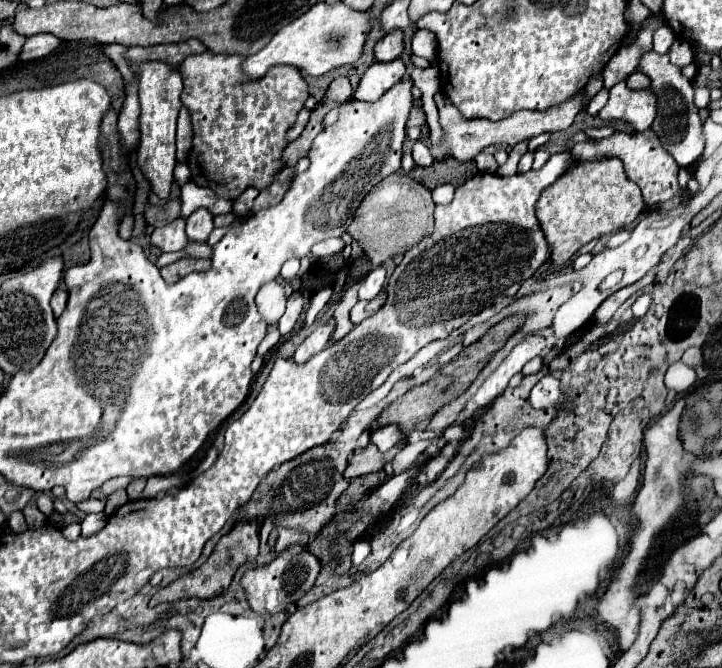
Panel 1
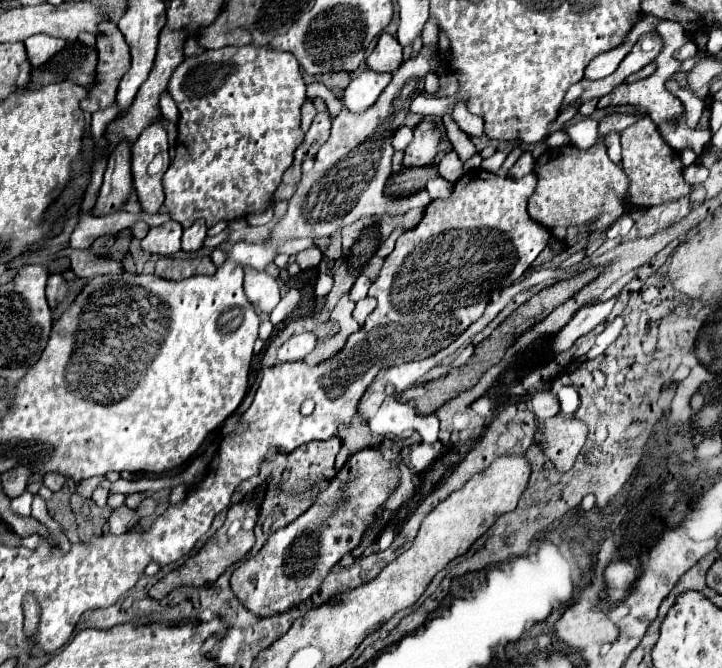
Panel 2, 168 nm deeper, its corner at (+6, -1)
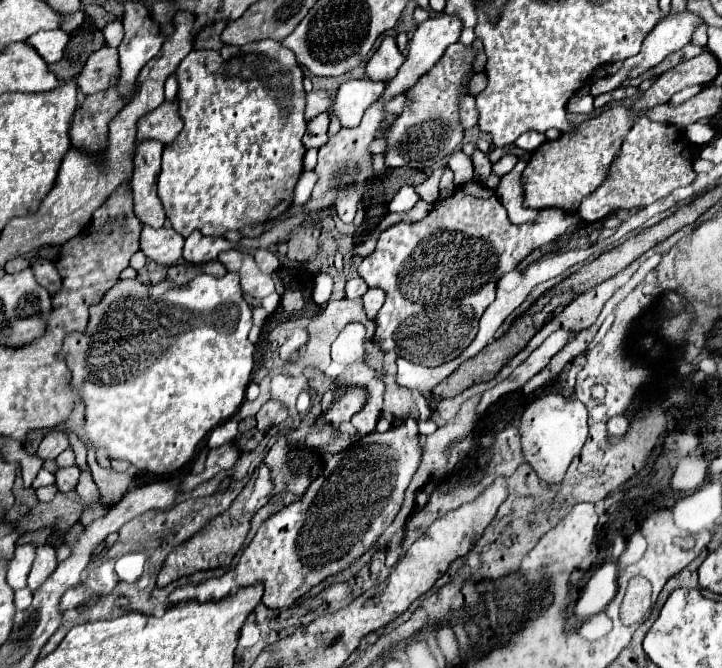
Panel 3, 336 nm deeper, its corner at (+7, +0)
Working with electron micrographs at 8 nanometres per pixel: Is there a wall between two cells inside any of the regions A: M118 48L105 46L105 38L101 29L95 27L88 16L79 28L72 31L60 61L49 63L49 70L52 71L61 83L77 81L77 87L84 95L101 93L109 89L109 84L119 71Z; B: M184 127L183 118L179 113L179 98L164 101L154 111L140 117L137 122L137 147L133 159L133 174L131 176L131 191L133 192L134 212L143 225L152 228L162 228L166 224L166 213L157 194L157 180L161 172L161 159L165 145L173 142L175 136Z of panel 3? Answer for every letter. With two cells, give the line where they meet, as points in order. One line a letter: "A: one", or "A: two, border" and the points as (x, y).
A: two, border (104, 45), (100, 46), (87, 58), (75, 79)
B: two, border (137, 144), (144, 140), (157, 139), (164, 145)

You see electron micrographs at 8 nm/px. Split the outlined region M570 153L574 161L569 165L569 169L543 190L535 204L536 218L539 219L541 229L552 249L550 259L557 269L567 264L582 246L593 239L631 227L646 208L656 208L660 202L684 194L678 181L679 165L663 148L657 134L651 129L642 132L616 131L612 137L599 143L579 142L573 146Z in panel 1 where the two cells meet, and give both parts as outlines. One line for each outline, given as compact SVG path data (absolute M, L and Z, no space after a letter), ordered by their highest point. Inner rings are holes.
M651 129L642 132L616 131L612 137L605 138L599 143L579 142L573 146L570 153L574 159L581 160L593 160L601 157L619 158L623 162L627 177L641 189L647 209L656 208L660 202L666 202L678 194L684 194L678 181L679 165L673 156L670 156L669 152L663 148L657 134L653 133Z
M601 157L593 160L574 159L569 169L553 184L547 186L535 204L536 218L545 233L551 251L551 261L555 268L563 267L578 250L593 239L631 227L646 210L641 189L627 177L623 162L617 157Z

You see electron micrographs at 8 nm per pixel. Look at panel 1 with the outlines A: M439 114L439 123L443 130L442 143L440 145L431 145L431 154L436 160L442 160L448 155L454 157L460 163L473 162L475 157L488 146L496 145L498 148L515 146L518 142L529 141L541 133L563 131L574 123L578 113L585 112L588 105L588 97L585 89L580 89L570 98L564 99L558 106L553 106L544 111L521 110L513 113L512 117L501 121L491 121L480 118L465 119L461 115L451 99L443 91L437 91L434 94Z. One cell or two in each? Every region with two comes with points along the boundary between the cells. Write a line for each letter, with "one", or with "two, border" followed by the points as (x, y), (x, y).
A: one

